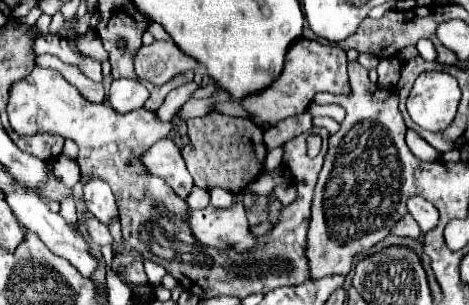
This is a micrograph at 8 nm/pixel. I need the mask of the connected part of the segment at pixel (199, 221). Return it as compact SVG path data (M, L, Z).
M243 194L235 196L235 204L229 208L207 206L193 210L189 214L189 226L195 238L207 246L215 248L235 248L239 252L249 250L257 244L255 236L249 232L249 222L245 218Z

